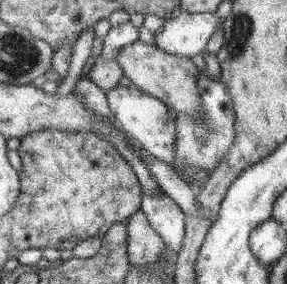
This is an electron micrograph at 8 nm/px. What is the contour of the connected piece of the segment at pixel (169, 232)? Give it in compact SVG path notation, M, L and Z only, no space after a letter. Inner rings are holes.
M142 194L142 198L140 211L145 214L151 228L161 236L171 255L179 255L186 236L185 214L166 194L156 194L155 197Z

